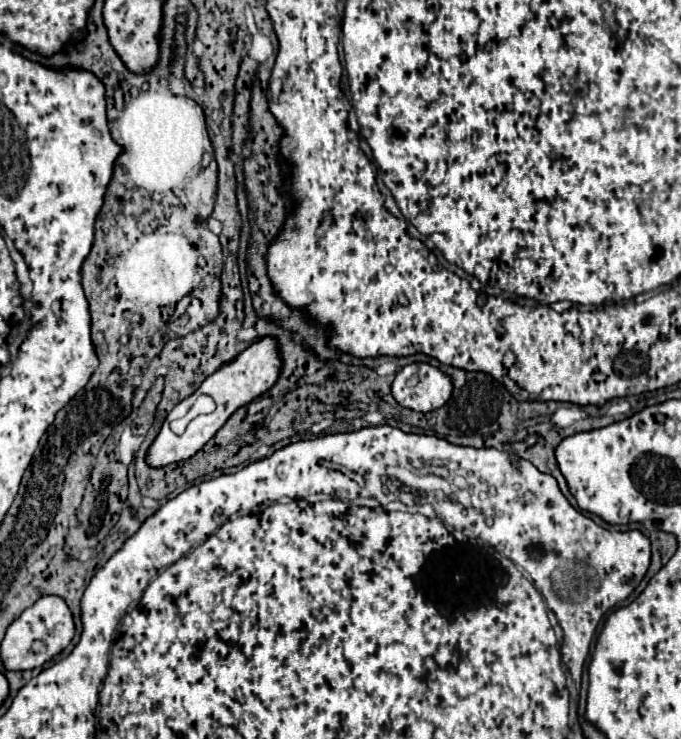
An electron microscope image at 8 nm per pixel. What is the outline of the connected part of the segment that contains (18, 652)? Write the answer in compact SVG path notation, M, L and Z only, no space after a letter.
M55 595L41 597L35 605L25 609L21 617L17 617L9 625L1 645L1 661L7 671L25 671L25 669L43 667L47 661L51 661L57 653L61 653L61 649L65 649L71 643L73 633L75 633L73 617L65 601Z

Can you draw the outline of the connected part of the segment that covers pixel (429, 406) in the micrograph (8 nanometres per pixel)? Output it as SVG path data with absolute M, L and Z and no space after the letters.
M411 363L403 367L391 385L391 393L401 407L423 413L443 407L451 391L451 379L429 363Z

